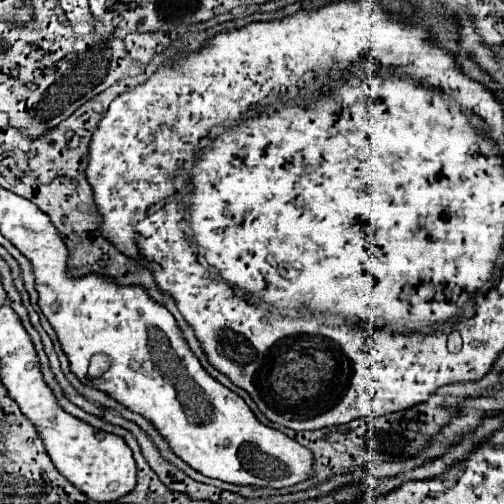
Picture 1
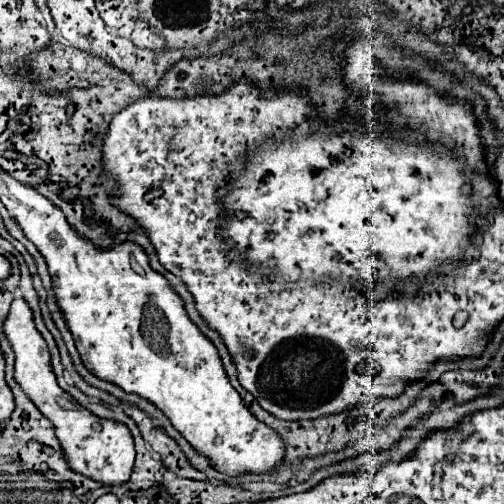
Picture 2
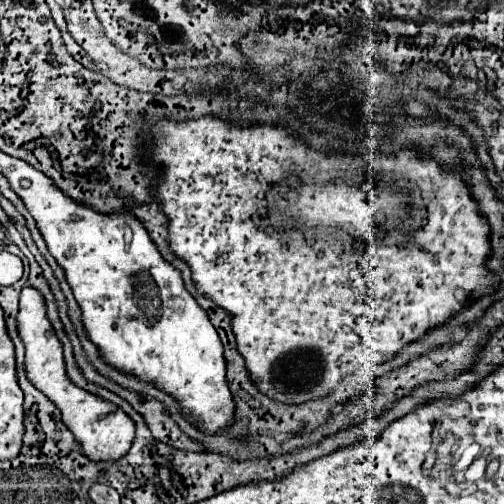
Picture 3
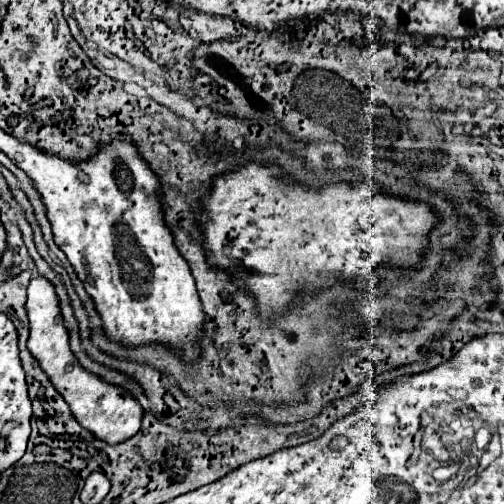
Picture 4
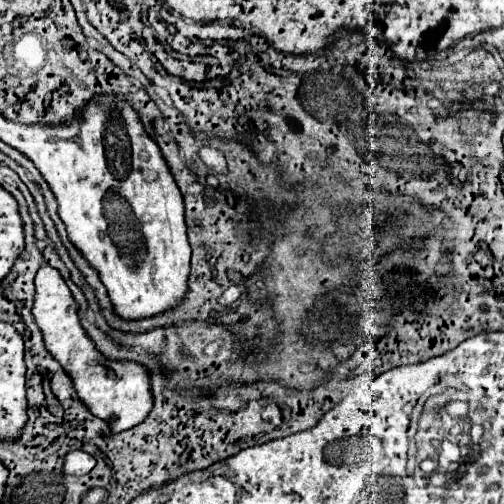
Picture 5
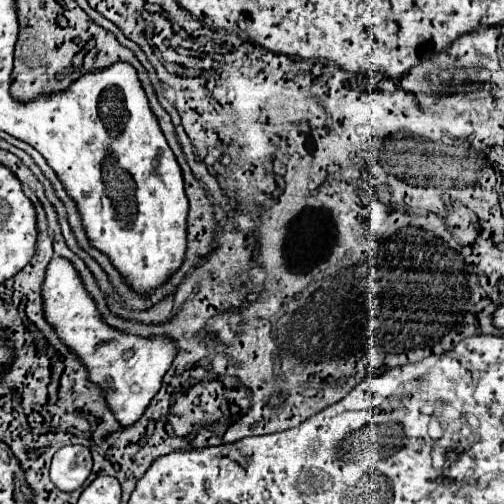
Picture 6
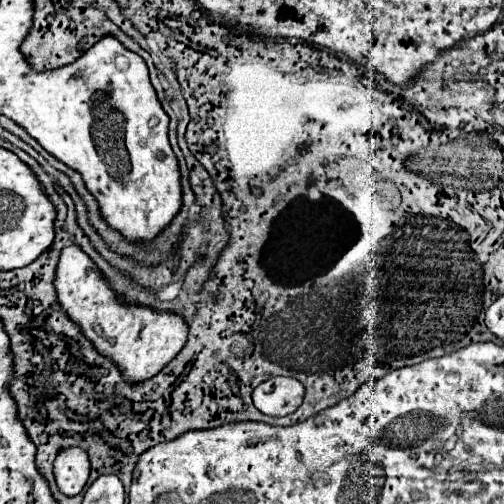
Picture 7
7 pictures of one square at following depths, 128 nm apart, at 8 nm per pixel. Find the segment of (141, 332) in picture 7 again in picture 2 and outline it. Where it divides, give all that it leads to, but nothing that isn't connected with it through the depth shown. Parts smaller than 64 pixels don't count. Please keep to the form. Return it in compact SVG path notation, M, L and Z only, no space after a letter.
M18 298L12 302L10 312L4 320L4 334L14 350L16 364L14 364L14 380L20 384L24 394L30 396L30 400L36 404L36 408L52 422L56 438L60 440L64 458L68 466L74 472L80 472L82 476L88 476L104 486L118 486L128 482L132 474L132 464L136 458L134 452L134 440L124 424L112 422L112 420L102 420L90 414L86 408L82 408L78 402L66 394L58 382L56 376L50 368L50 352L46 348L44 338L34 326L32 310L28 304Z

